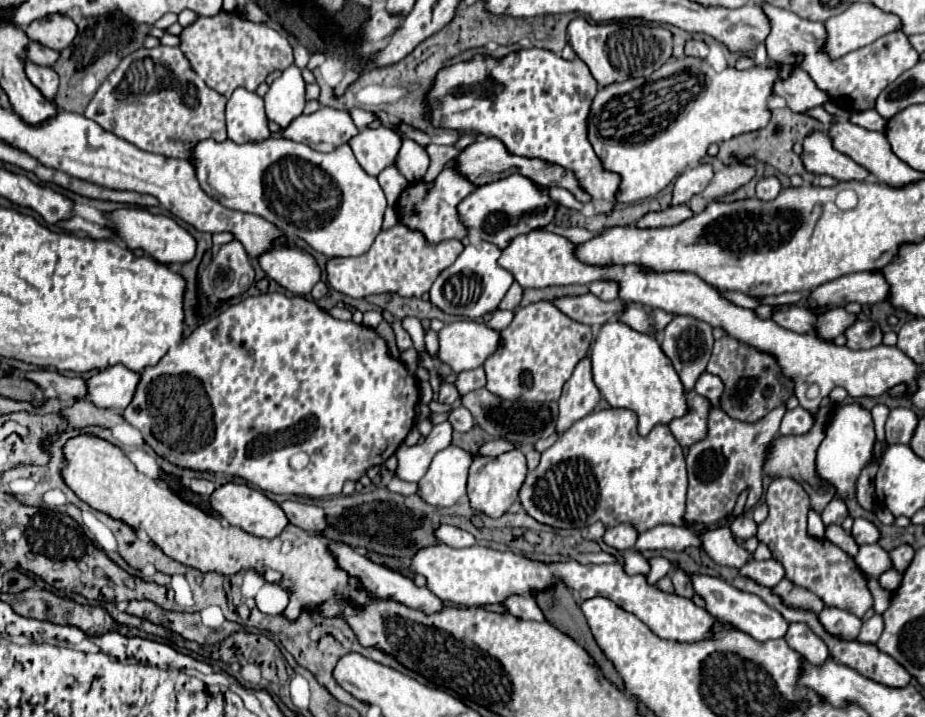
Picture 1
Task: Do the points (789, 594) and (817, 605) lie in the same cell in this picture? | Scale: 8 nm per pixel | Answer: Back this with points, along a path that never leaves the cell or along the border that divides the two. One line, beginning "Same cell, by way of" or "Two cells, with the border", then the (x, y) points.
Same cell, by way of (803, 600)

